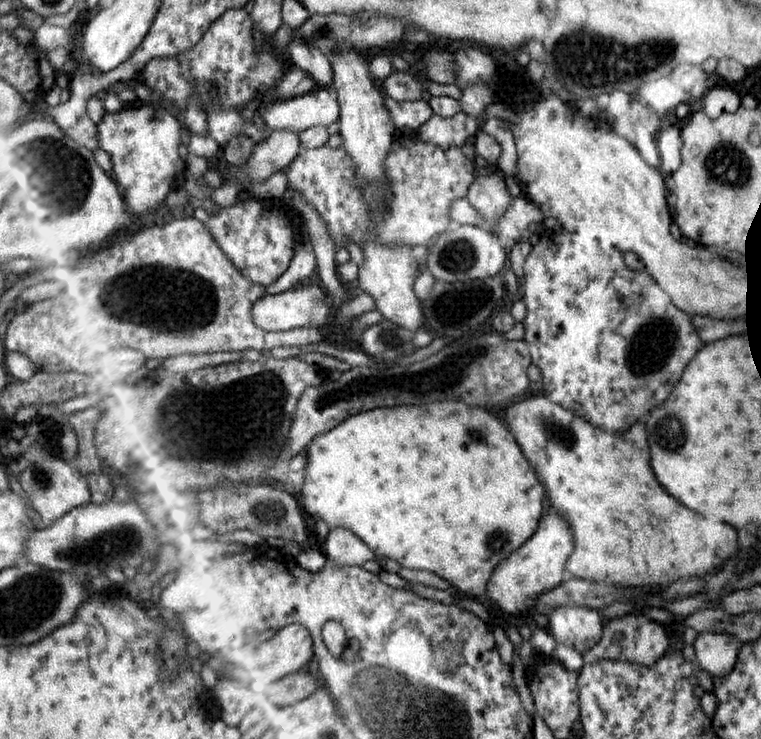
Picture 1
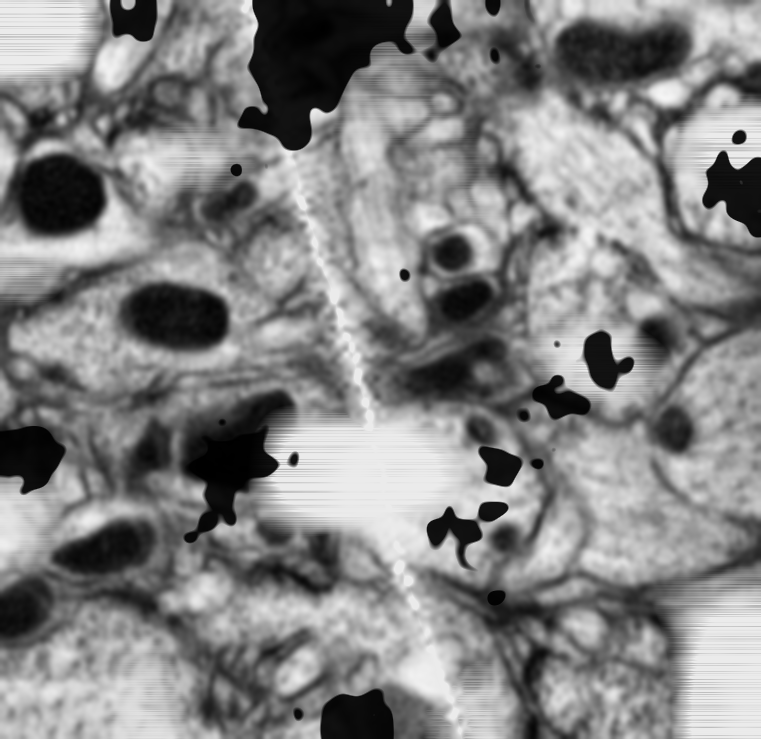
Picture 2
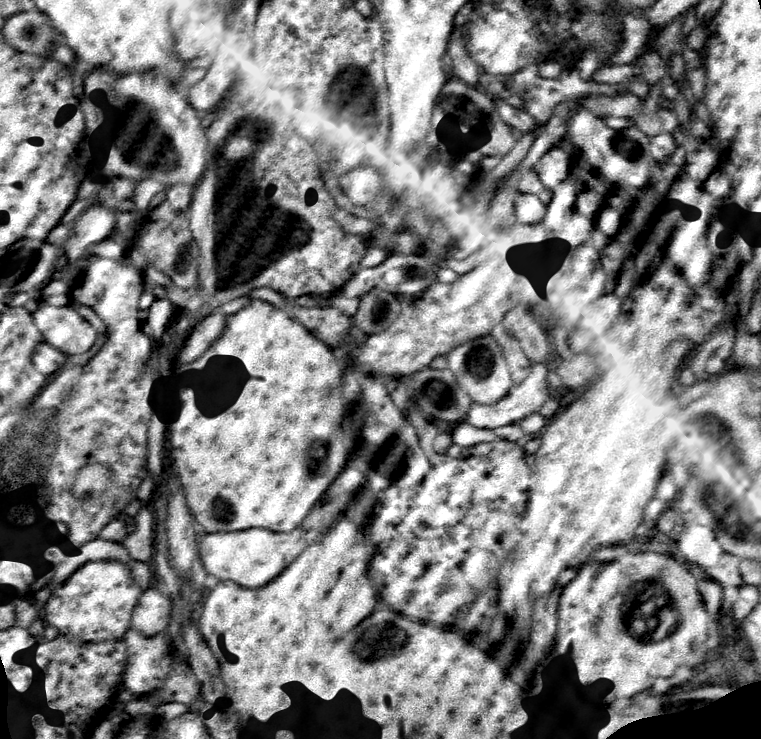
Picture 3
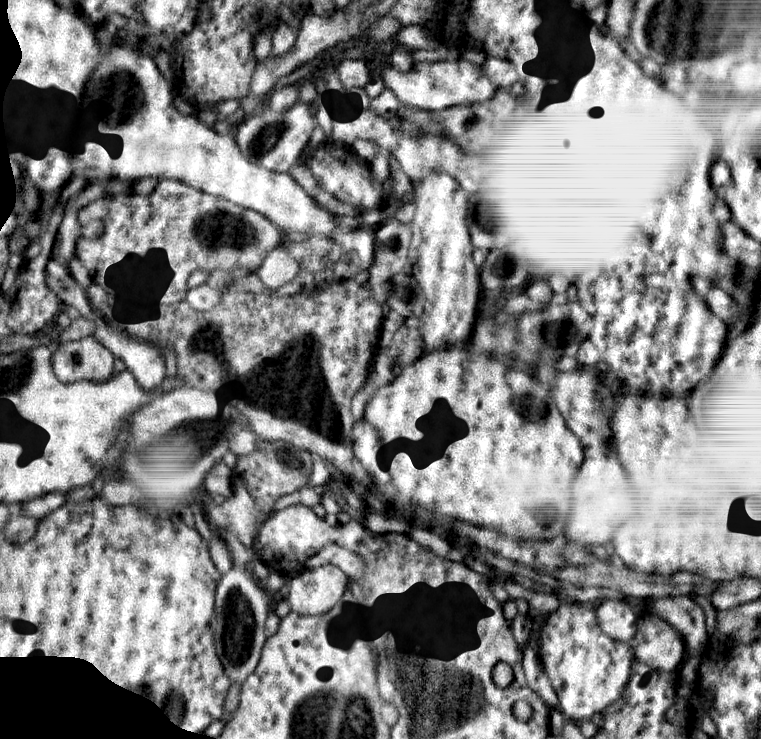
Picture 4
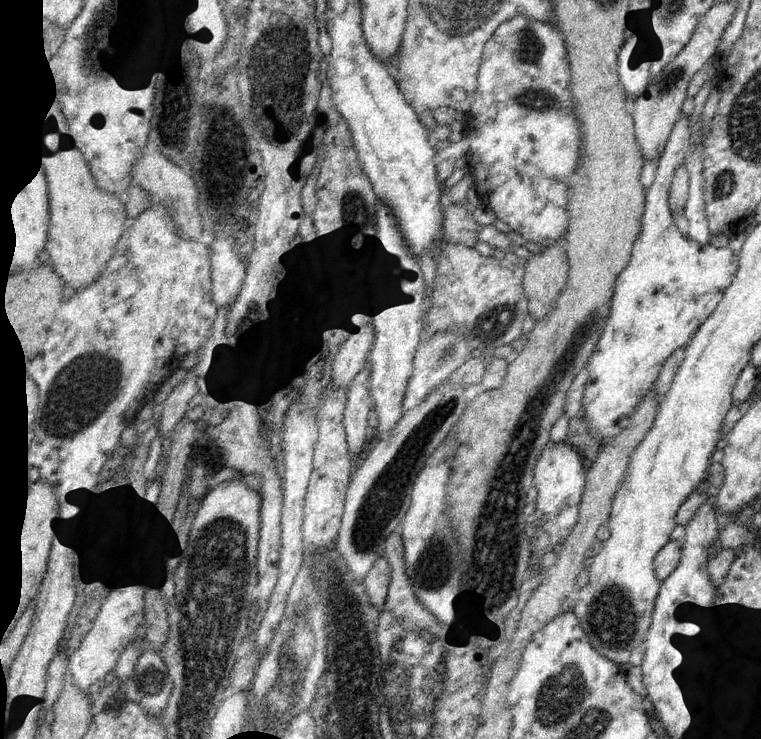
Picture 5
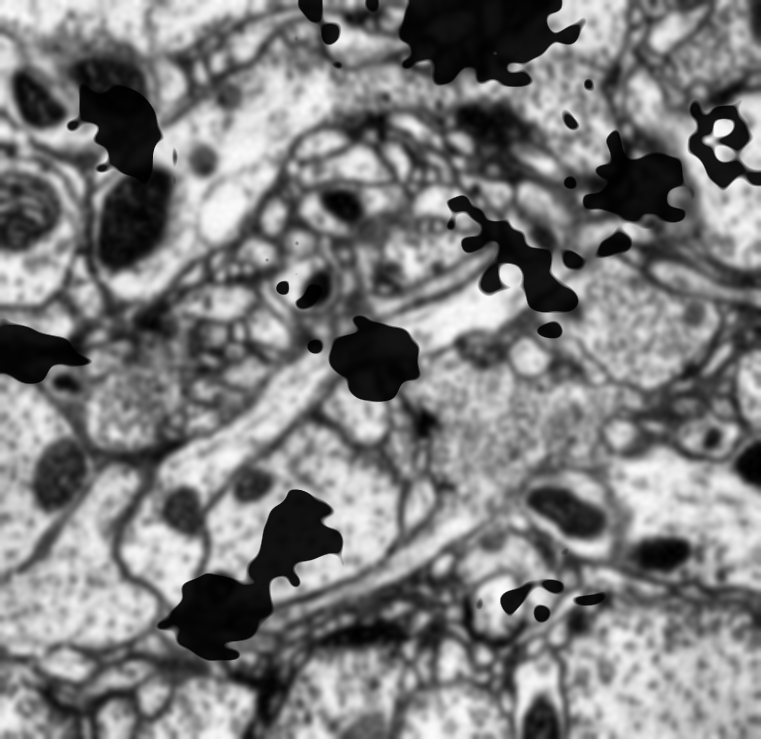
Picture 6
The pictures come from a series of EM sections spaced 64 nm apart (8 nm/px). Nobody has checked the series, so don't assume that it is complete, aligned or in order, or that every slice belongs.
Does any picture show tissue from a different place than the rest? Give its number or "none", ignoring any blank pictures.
5

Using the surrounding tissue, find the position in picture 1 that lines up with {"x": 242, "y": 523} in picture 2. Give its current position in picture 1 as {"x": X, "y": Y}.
{"x": 233, "y": 504}

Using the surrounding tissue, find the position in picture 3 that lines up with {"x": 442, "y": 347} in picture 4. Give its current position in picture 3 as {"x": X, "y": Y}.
{"x": 341, "y": 360}

